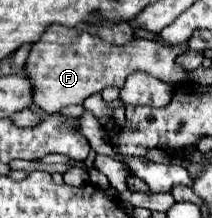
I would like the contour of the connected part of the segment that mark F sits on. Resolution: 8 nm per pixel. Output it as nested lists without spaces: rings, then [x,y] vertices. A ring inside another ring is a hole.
[[[51,25],[49,29],[45,29],[43,37],[31,47],[31,53],[25,63],[25,75],[29,77],[33,87],[35,107],[47,115],[53,115],[67,105],[83,103],[89,95],[101,93],[105,87],[121,89],[127,75],[137,71],[149,73],[151,77],[169,85],[189,81],[189,73],[185,73],[175,63],[175,57],[185,49],[187,45],[165,45],[161,39],[137,39],[125,47],[117,47],[83,29]]]

